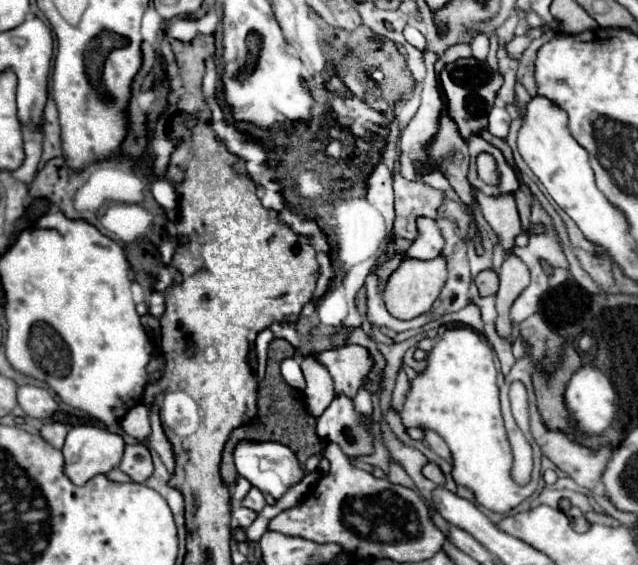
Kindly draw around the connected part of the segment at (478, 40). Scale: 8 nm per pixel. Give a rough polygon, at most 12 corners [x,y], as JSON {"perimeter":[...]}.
{"perimeter":[[484,33],[472,39],[470,47],[476,59],[486,59],[490,39]]}

